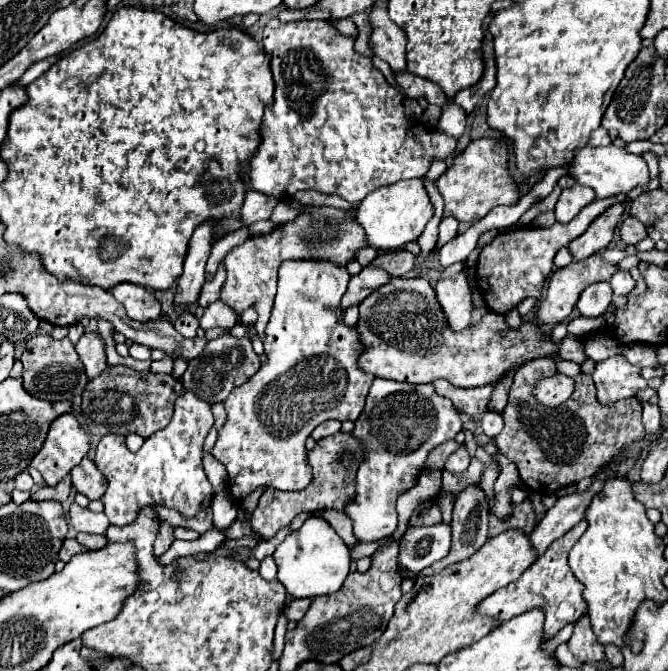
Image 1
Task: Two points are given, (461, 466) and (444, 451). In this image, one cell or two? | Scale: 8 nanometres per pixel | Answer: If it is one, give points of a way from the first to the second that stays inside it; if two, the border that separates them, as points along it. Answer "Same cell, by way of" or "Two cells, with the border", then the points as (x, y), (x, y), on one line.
Two cells, with the border (444, 469), (444, 465), (447, 463), (447, 460), (449, 459), (449, 456), (451, 456), (451, 454), (458, 452), (460, 449), (468, 450)

